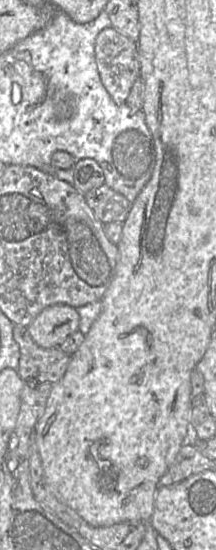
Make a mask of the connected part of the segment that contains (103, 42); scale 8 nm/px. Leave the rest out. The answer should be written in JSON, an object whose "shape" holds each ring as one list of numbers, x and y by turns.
{"shape":[[114,28,103,29,95,41,95,58,101,82,116,105,126,104,131,88,140,78,138,43,118,33]]}

